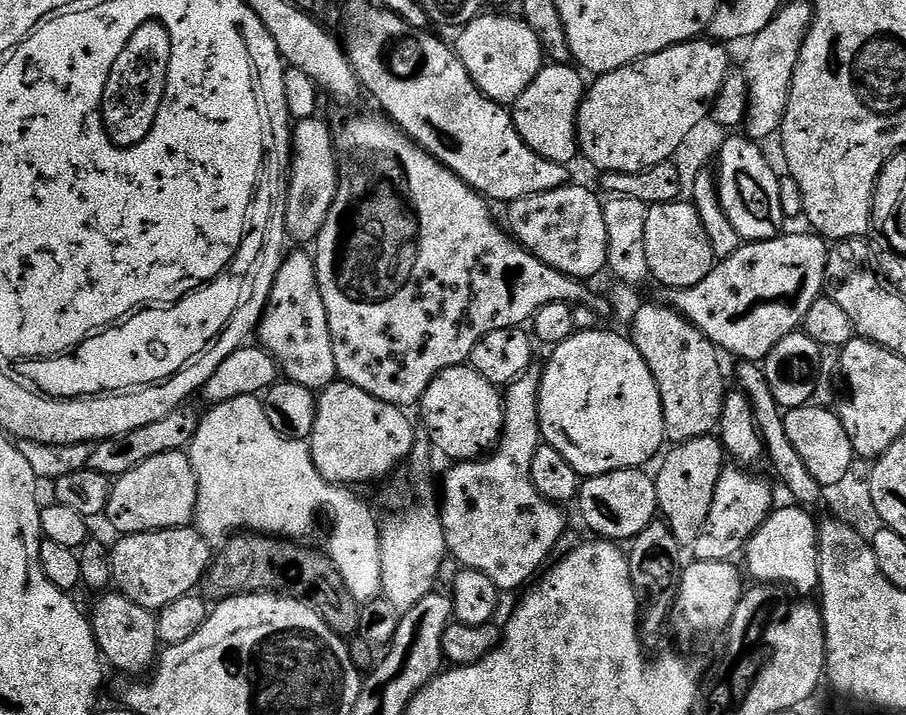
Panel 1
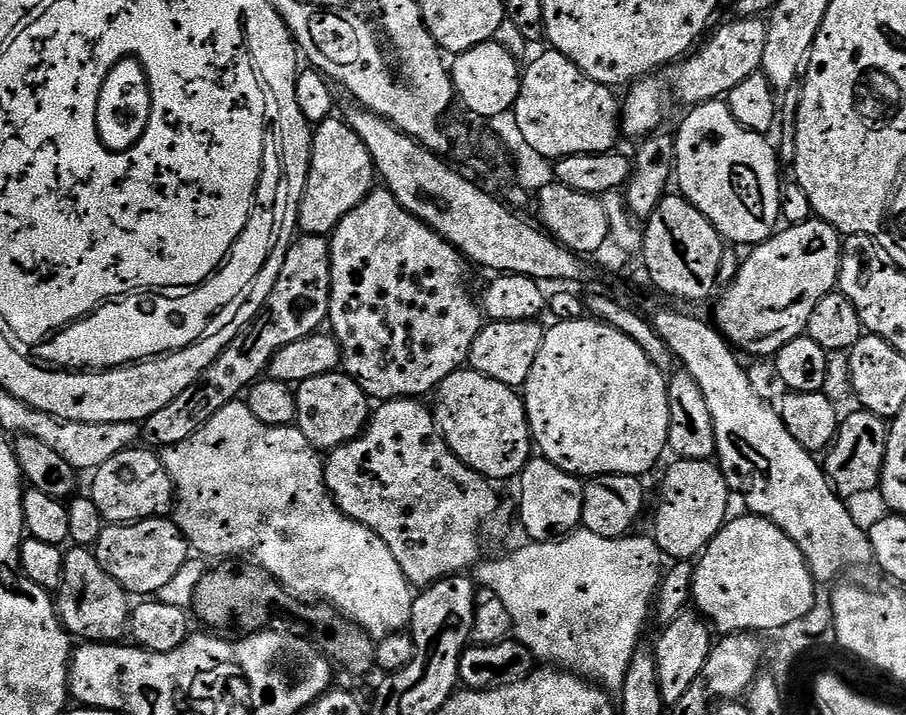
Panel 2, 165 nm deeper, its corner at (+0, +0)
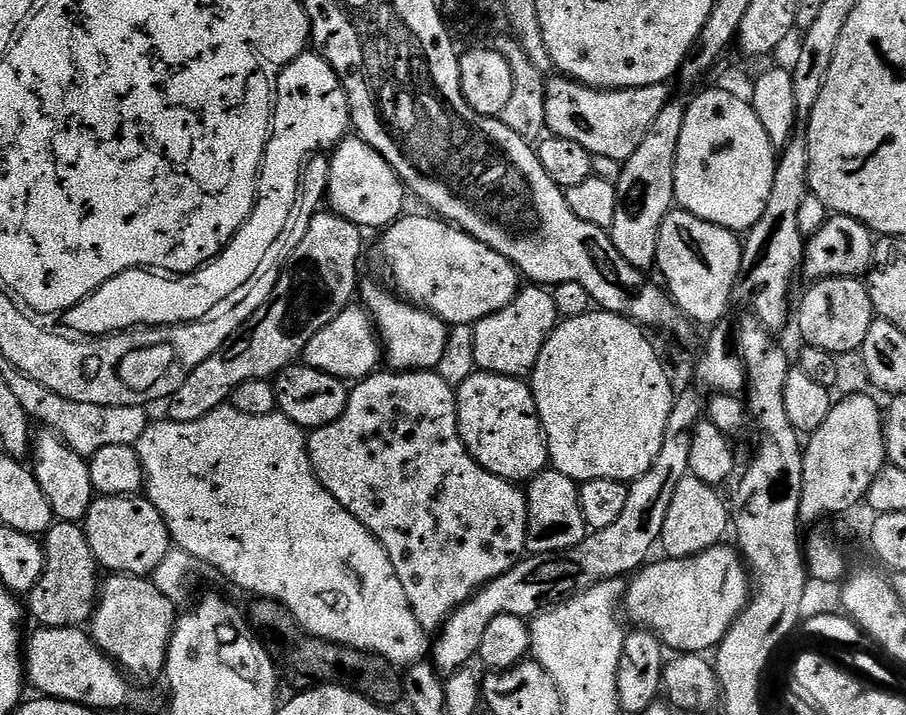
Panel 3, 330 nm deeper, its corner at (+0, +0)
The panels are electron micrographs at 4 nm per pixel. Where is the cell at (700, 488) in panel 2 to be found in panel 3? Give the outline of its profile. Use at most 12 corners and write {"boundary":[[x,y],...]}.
{"boundary":[[694,475],[678,482],[660,544],[697,556],[730,532],[730,508]]}

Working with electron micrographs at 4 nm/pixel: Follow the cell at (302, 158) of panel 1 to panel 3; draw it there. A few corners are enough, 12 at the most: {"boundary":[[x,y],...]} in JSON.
{"boundary":[[359,138],[328,164],[331,211],[362,230],[405,215],[390,162]]}

